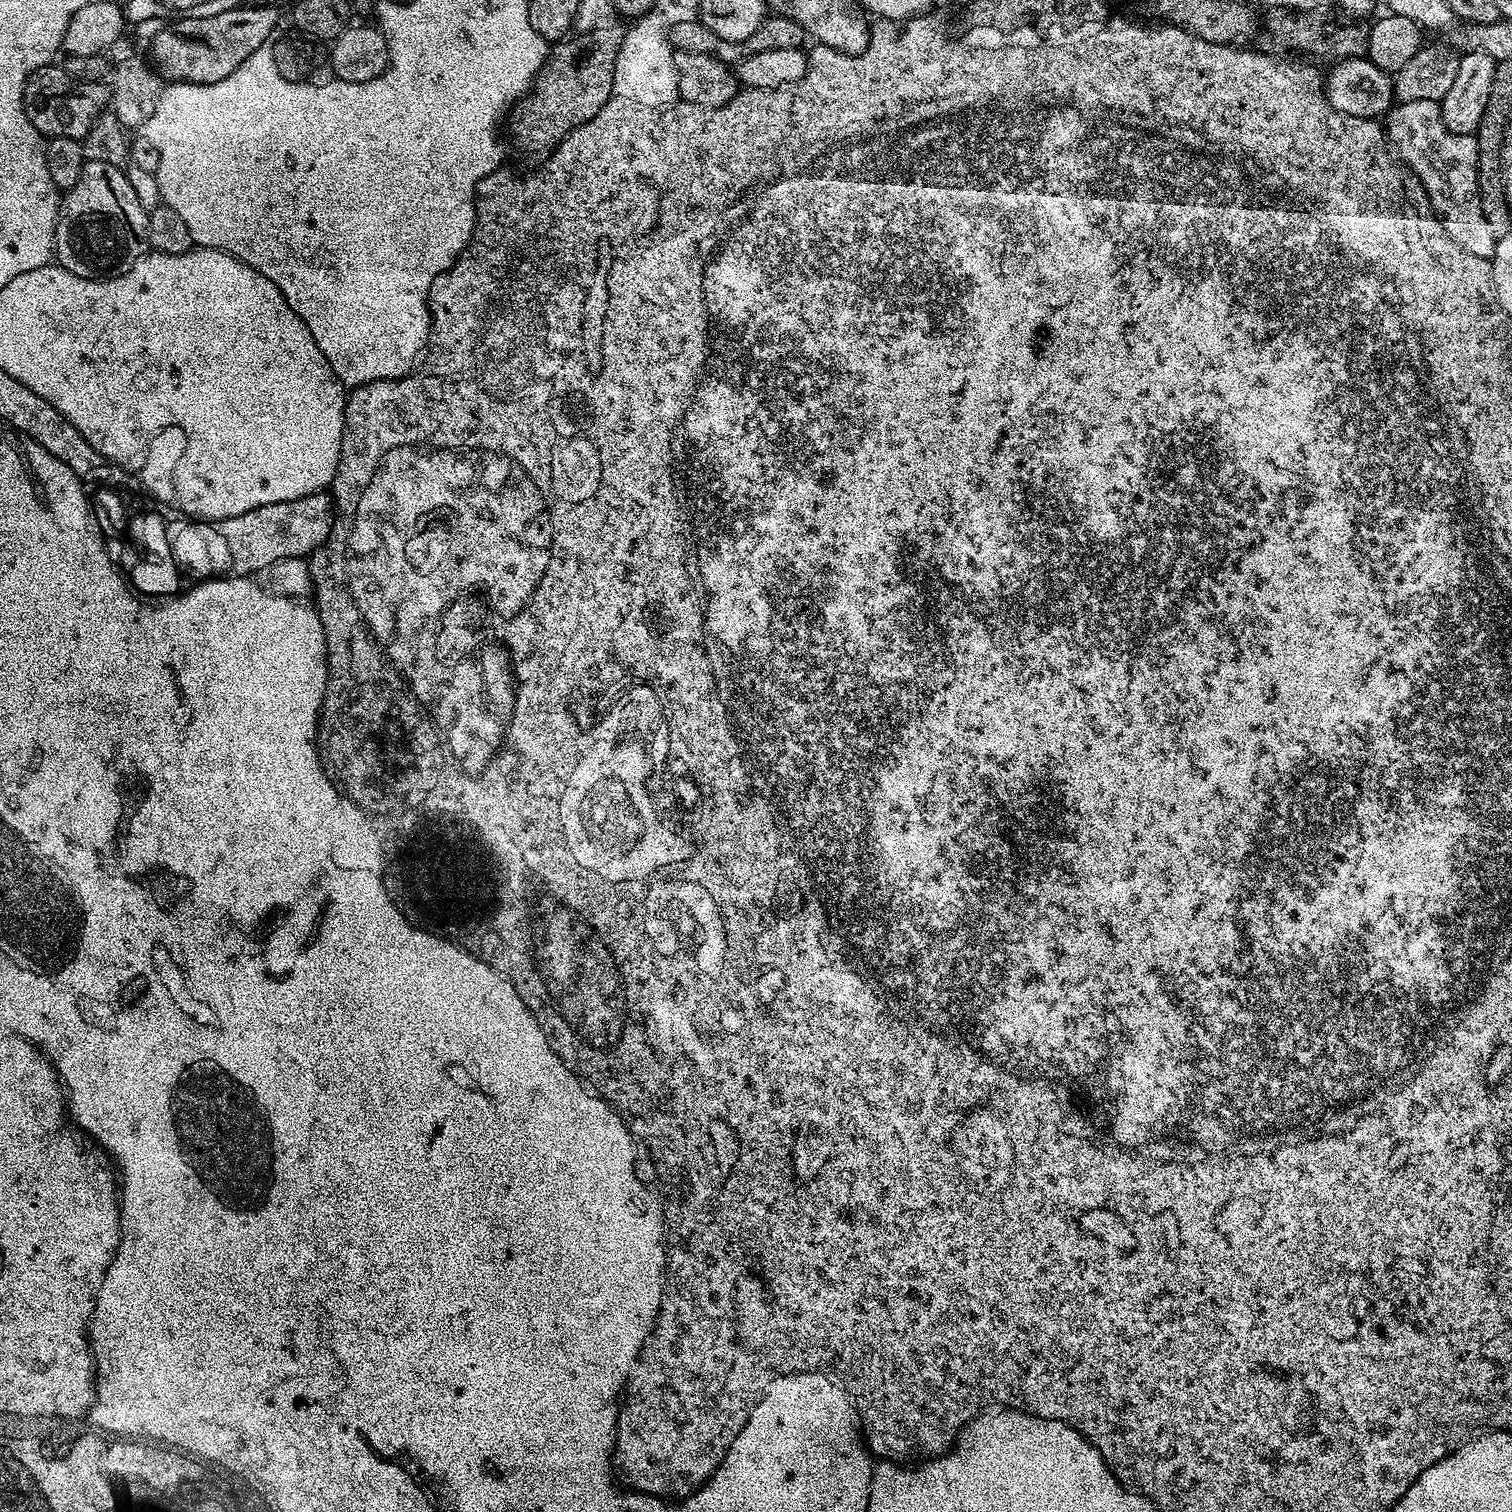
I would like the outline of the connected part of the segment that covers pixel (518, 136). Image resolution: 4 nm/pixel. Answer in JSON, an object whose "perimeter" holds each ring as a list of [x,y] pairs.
{"perimeter":[[[614,22],[609,28],[572,34],[551,45],[548,58],[541,66],[528,95],[519,101],[520,113],[512,124],[512,136],[522,151],[551,153],[573,128],[590,122],[590,118],[594,118],[594,114],[598,114],[598,110],[602,110],[602,106],[613,99],[615,59],[622,49],[625,31],[625,25]]]}

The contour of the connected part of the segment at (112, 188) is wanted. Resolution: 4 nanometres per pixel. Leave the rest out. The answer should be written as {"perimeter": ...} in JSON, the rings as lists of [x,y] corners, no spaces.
{"perimeter":[[[90,161],[85,163],[82,178],[72,188],[67,189],[60,205],[60,217],[56,220],[55,263],[78,274],[82,278],[103,280],[105,276],[121,276],[149,251],[148,214],[138,202],[134,187],[127,180],[124,168],[115,168],[106,162]]]}

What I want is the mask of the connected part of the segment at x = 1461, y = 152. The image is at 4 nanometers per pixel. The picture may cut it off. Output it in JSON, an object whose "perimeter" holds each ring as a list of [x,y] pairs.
{"perimeter":[[[1434,100],[1397,103],[1387,113],[1386,140],[1395,155],[1424,183],[1432,208],[1439,216],[1446,234],[1478,258],[1491,260],[1496,253],[1496,239],[1482,214],[1478,190],[1478,142],[1475,135],[1454,134],[1442,122],[1442,110]]]}

